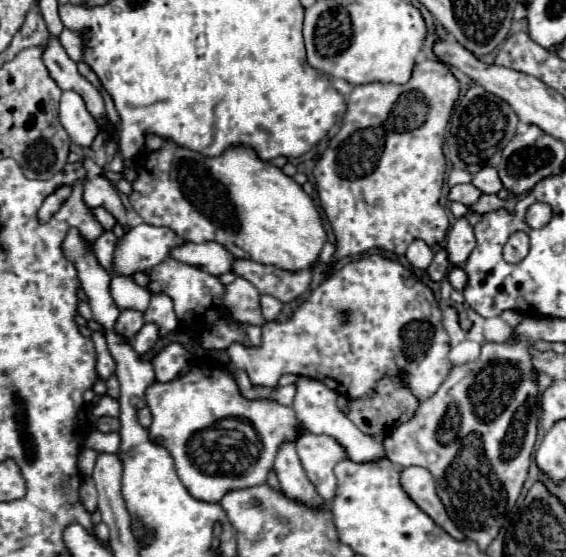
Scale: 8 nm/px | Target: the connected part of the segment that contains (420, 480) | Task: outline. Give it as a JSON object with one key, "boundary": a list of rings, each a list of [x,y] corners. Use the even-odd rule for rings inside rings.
{"boundary":[[[406,467],[400,473],[400,485],[404,493],[428,515],[436,525],[440,525],[454,539],[464,539],[454,521],[448,517],[442,501],[436,495],[436,483],[428,469],[424,467]]]}

